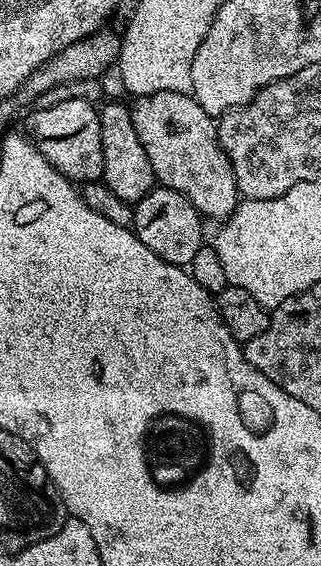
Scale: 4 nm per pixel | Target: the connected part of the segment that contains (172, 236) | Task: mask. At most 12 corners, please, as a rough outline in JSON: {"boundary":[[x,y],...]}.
{"boundary":[[162,187],[134,202],[133,232],[165,263],[190,266],[204,218]]}

